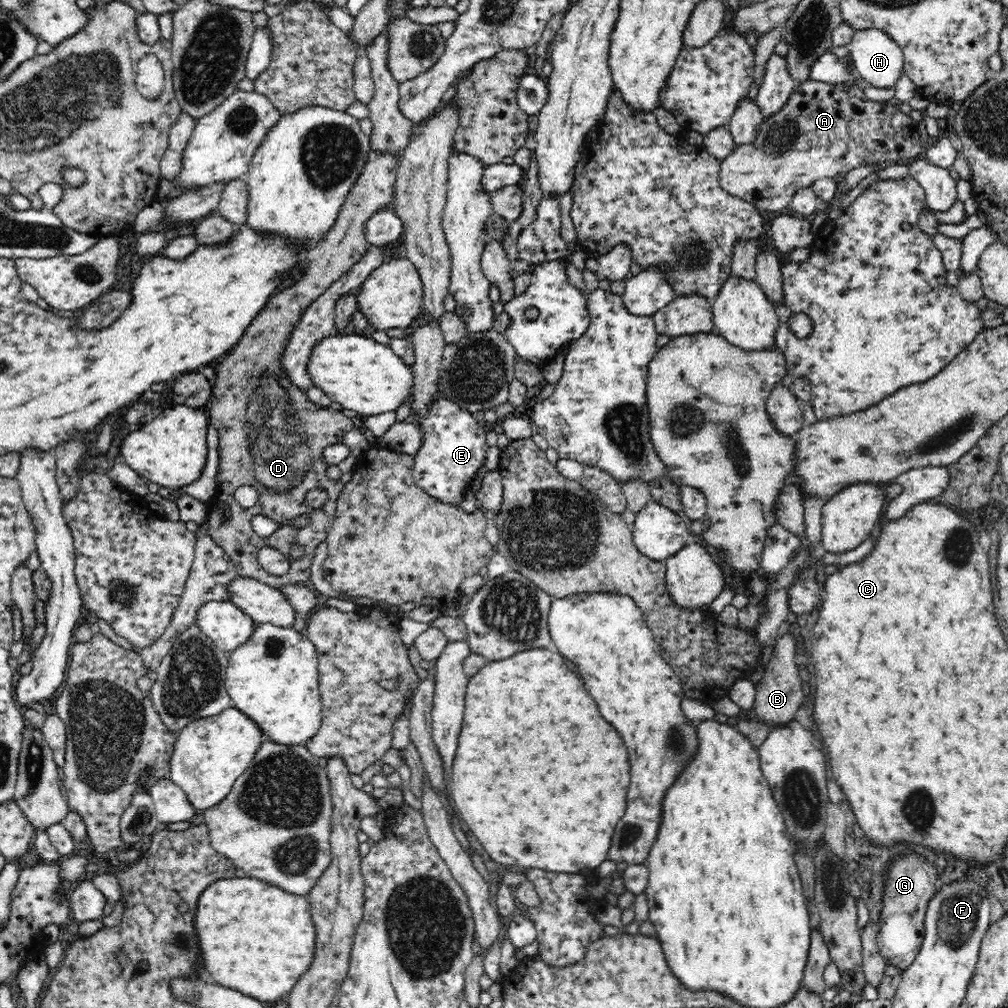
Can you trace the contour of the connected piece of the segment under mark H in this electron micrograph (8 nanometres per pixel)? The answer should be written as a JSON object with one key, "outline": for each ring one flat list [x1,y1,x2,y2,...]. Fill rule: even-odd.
{"outline":[[876,29,855,32,847,48,854,69,870,86,892,90,904,75,902,49,883,32]]}

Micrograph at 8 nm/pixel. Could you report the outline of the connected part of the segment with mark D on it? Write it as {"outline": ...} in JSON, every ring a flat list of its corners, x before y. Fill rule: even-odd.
{"outline":[[372,146,369,148,362,172,354,181,353,187,348,191,344,204,336,215,334,225,324,234,318,244,307,250,306,258,310,262,308,262,308,269,302,280,291,288,277,293,268,304,268,308,254,320,254,324,250,324,250,328,246,330,242,340,238,341,238,346,229,350,220,364,215,364,213,391,205,409,209,424,217,430,219,436,219,470,217,493,210,503,211,511,206,520,207,535,226,551,231,563,236,567,237,574,242,578,254,579,279,589,284,588,284,586,298,585,299,582,306,582,310,579,314,548,321,540,327,538,332,523,338,516,336,504,342,486,340,486,340,482,330,482,330,477,328,478,326,473,329,464,324,461,323,452,331,444,342,443,345,434,354,428,354,422,352,418,346,417,342,411,312,402,304,389,296,389,296,385,290,381,288,373,282,372,285,369,281,359,288,342,290,342,290,336,292,336,295,326,300,322,300,318,304,316,304,312,338,280,341,280,340,278,344,274,348,274,356,264,359,264,367,256,370,244,366,239,365,226,370,220,370,216,391,207,394,200,394,184,396,176,398,176,399,161,398,155,390,150,378,151],[240,486,252,486,259,492,259,500,256,506,244,510,240,504,236,504,234,494,236,494,236,488,240,488],[318,488,326,492,328,502,321,509,314,511,305,503,306,494,310,490,318,490],[304,513,307,513,311,518,306,527,301,529,290,527,290,525,282,525,281,528,276,527],[292,546,300,546,302,555,294,557],[264,547,275,548,288,558,290,570,286,574,282,576,271,575,262,568,257,554,258,550]]}

